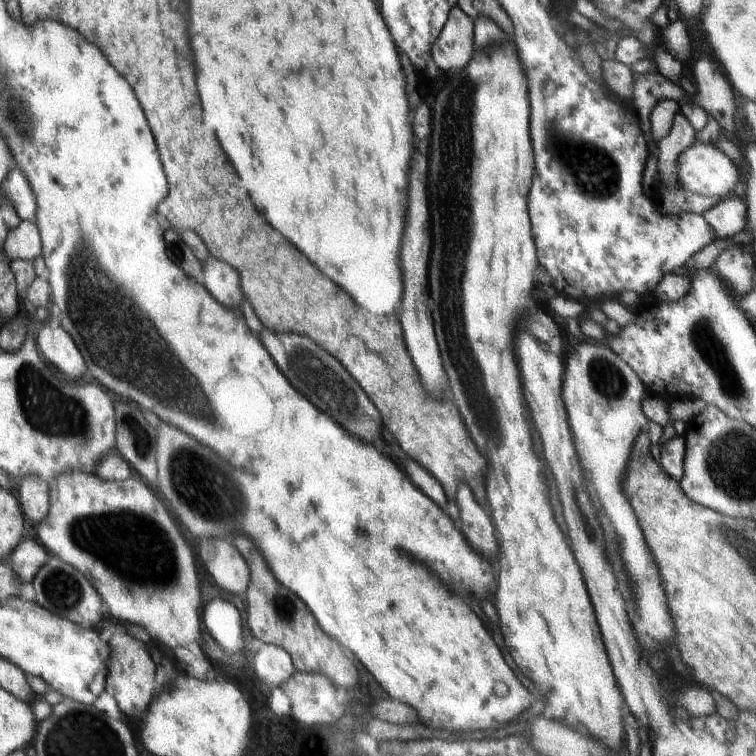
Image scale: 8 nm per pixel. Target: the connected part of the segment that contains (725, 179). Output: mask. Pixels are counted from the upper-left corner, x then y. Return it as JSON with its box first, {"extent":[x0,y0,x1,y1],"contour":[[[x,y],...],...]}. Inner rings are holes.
{"extent":[676,142,740,196],"contour":[[[693,142],[679,154],[678,160],[676,160],[678,187],[701,196],[731,196],[740,180],[739,166],[732,161],[721,149],[712,144]]]}

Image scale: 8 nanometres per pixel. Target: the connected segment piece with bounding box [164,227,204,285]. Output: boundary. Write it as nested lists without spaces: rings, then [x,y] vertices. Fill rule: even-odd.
[[[169,227],[164,230],[164,240],[168,258],[202,285],[204,280],[203,266],[180,234]]]

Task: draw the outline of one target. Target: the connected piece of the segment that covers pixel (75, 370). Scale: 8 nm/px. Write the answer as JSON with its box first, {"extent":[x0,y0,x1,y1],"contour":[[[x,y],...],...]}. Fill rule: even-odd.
{"extent":[35,321,86,378],"contour":[[[46,321],[39,324],[35,334],[36,344],[48,363],[58,368],[58,372],[66,374],[66,378],[80,378],[86,372],[84,358],[70,334],[61,326],[57,327],[52,328]]]}

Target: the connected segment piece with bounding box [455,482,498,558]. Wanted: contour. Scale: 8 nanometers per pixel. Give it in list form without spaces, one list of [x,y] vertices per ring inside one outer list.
[[[466,482],[458,484],[458,492],[456,492],[456,504],[460,508],[461,531],[464,538],[468,540],[468,544],[480,554],[488,556],[488,558],[496,558],[496,536],[494,536],[494,528],[490,524],[488,514],[480,508],[480,504],[476,502],[470,486]]]

